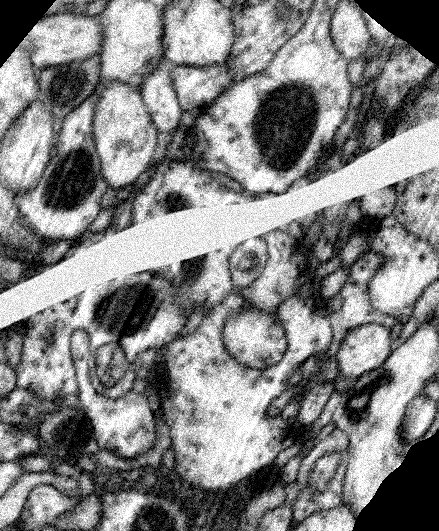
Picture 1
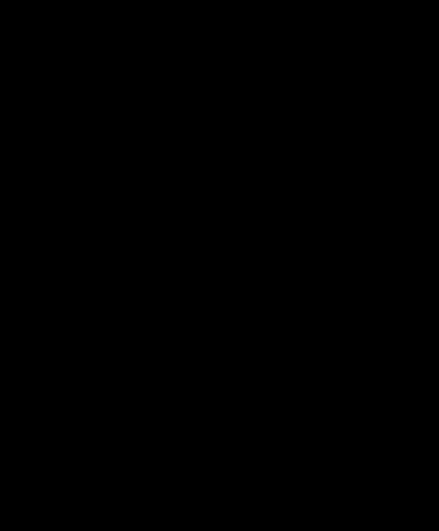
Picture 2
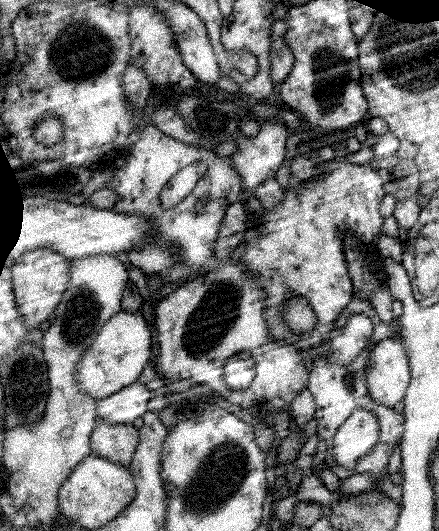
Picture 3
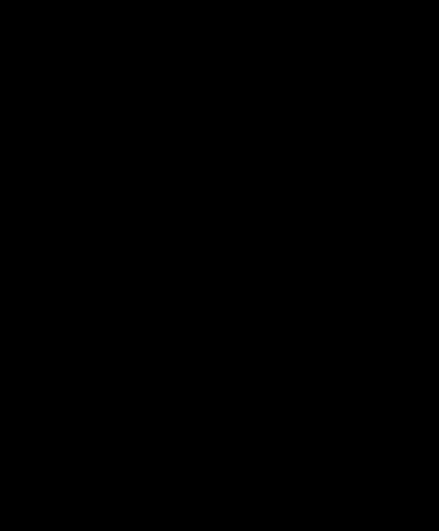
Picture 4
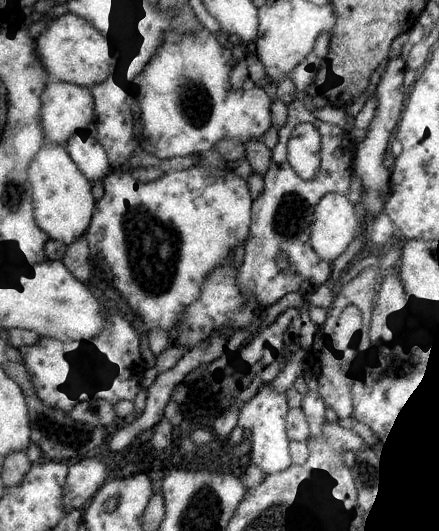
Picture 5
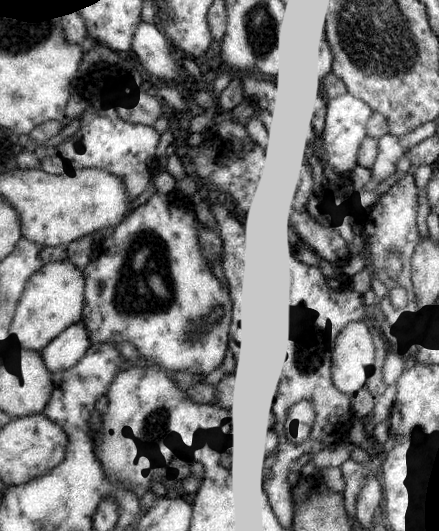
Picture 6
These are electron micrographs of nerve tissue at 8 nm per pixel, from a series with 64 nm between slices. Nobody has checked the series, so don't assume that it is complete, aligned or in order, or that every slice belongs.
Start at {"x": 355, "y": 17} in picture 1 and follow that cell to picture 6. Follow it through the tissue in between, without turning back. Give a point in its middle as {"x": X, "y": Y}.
{"x": 162, "y": 525}

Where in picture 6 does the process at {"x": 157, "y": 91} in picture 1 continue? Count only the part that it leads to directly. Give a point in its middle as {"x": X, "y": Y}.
{"x": 62, "y": 353}

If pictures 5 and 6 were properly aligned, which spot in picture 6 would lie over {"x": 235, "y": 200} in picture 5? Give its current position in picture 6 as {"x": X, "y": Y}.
{"x": 210, "y": 348}

